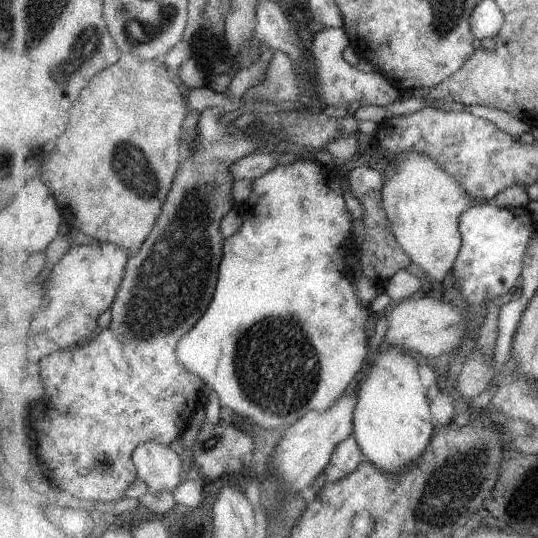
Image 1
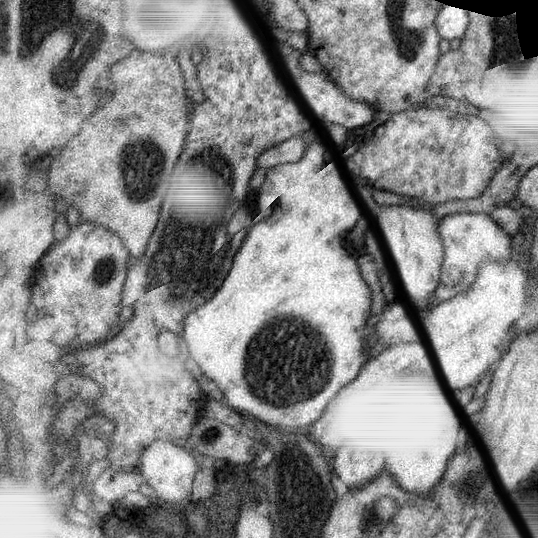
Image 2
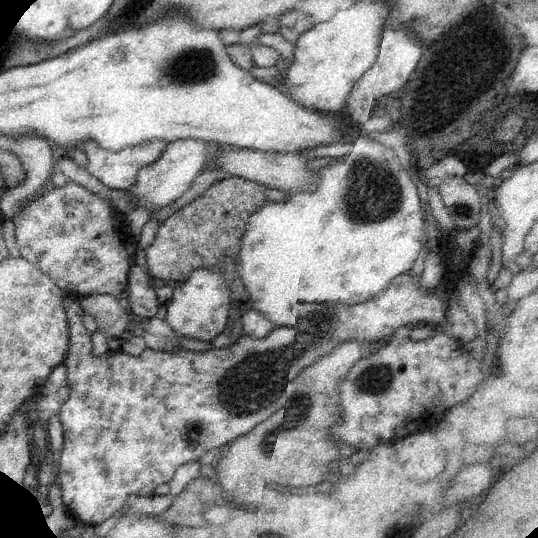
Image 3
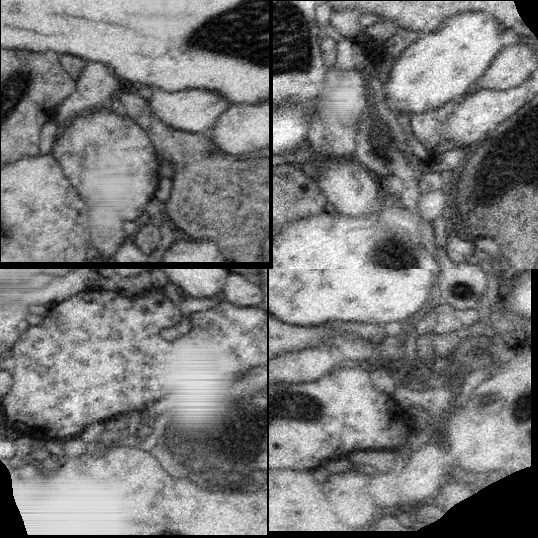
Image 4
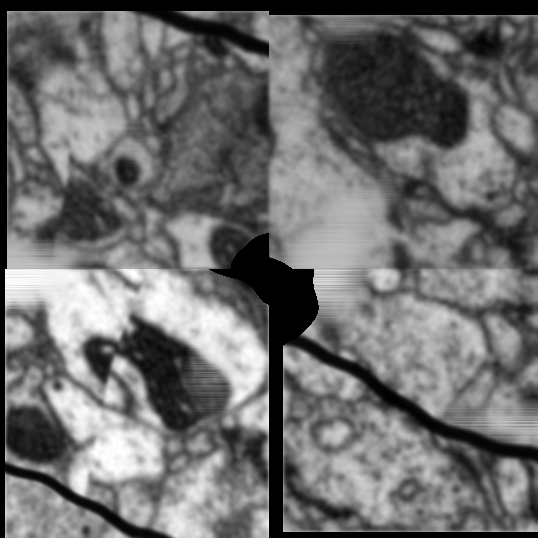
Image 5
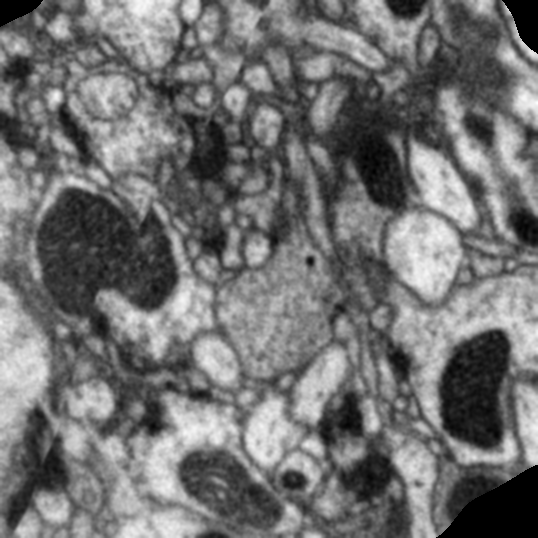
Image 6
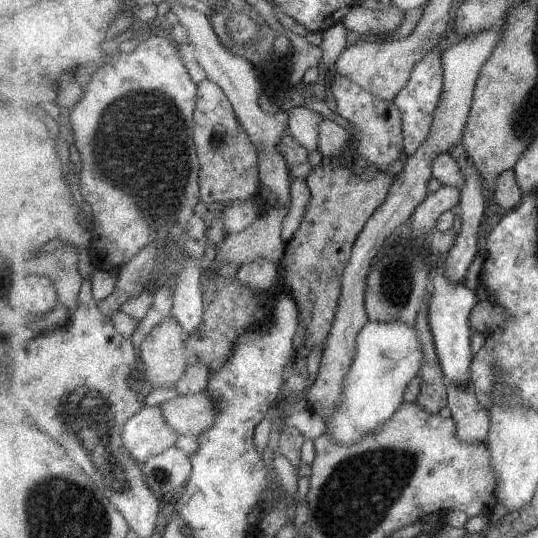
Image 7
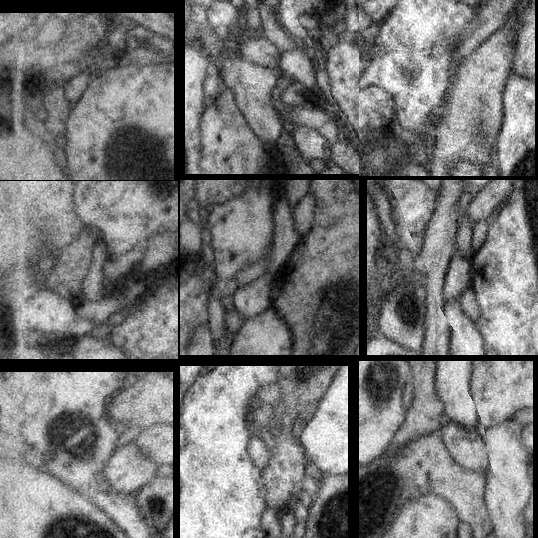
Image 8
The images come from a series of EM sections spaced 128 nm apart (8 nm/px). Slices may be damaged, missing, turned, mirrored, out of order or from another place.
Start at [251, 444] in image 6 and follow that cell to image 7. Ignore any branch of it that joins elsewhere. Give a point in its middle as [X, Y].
[149, 435]

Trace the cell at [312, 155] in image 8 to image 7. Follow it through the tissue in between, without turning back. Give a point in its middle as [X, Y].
[305, 128]

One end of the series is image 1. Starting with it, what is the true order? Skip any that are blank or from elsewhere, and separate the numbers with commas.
1, 2, 3, 4, 5, 6, 7, 8

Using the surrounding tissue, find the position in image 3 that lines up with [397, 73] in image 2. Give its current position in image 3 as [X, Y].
[9, 307]

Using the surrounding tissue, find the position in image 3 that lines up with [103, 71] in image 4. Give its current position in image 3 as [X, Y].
[45, 159]

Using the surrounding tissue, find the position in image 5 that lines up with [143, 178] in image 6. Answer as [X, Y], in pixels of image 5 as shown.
[401, 496]

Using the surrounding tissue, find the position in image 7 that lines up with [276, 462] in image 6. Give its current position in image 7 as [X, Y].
[155, 442]

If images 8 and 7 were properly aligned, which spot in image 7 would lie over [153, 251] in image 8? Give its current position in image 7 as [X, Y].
[151, 240]

